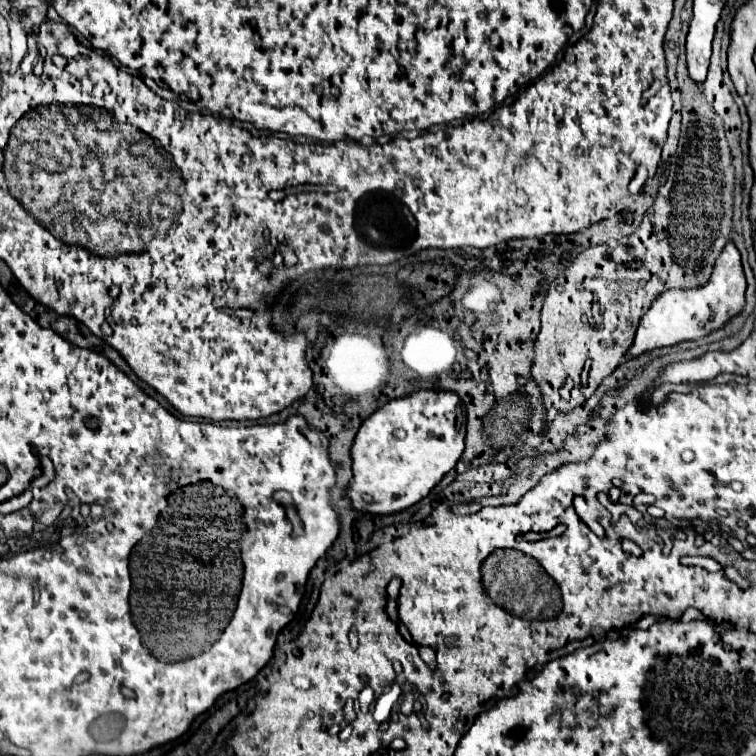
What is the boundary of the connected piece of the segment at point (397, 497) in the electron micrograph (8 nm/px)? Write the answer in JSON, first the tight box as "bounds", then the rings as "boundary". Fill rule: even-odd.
{"bounds":[347,390,467,514],"boundary":[[[417,390],[409,396],[393,398],[385,406],[377,408],[361,424],[353,442],[353,482],[347,496],[353,508],[371,514],[393,514],[417,504],[431,488],[457,464],[463,454],[467,414],[461,412],[461,400],[451,390]]]}

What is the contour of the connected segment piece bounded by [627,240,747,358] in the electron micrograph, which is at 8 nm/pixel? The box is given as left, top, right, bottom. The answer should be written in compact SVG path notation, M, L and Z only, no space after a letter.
M729 240L715 260L715 266L711 270L709 282L695 288L673 288L663 294L659 294L653 304L649 306L647 314L641 318L641 324L635 334L635 342L627 352L627 358L639 356L647 350L661 348L661 346L673 346L683 340L695 340L699 336L709 334L711 330L721 328L729 318L733 318L737 312L745 306L745 276L741 268L741 254L735 248L733 240Z

